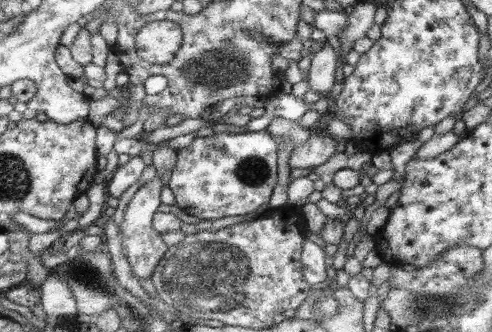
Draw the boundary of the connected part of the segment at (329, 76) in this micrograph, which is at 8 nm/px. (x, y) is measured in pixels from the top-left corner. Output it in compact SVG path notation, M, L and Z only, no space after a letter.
M328 42L320 51L316 51L312 57L312 65L307 73L309 89L319 91L322 97L326 97L332 86L337 81L335 78L336 63L338 57L336 51Z

